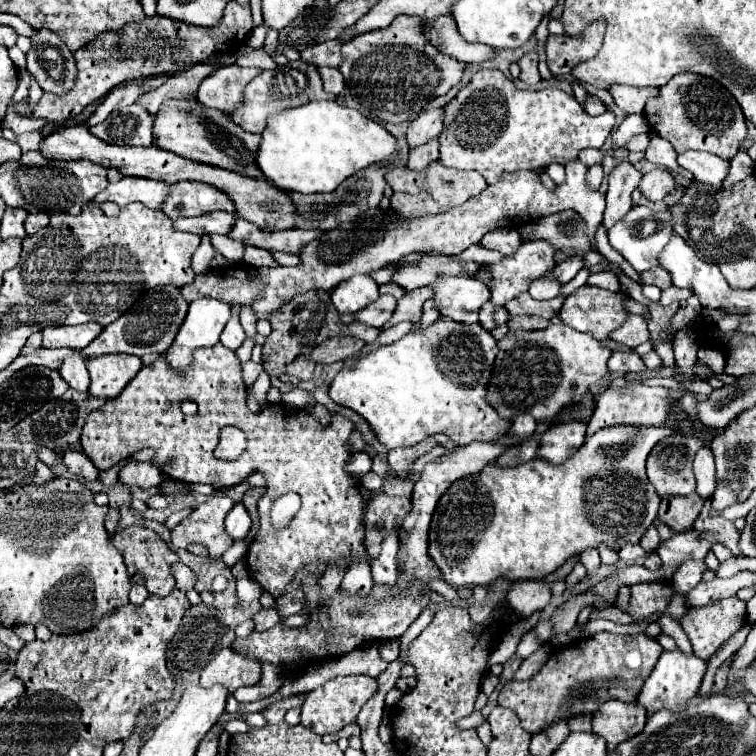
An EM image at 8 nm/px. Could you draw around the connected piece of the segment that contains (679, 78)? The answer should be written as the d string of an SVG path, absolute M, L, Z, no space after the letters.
M695 73L675 75L667 85L663 85L659 95L647 101L645 115L651 131L671 141L677 153L699 149L721 159L733 159L747 135L745 115L735 97L715 79Z

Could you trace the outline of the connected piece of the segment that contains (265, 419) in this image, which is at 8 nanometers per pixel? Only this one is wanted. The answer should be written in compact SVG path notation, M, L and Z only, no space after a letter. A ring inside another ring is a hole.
M221 343L195 349L193 363L185 371L173 369L167 355L159 355L151 365L141 367L121 395L105 401L87 417L81 445L99 471L117 465L143 447L155 447L155 465L177 481L205 483L221 489L245 481L251 473L263 473L267 493L261 497L261 525L247 551L247 569L251 579L277 597L293 579L295 571L307 563L331 563L339 555L351 561L355 553L365 555L365 499L361 479L345 471L353 455L349 437L355 425L339 413L331 413L331 421L323 425L309 411L283 403L265 405L259 413L249 411L241 367L237 355ZM183 401L197 403L197 415L187 417L181 413ZM227 425L241 427L249 443L235 461L211 457L211 447L217 447L221 429ZM289 491L301 495L303 507L287 529L279 531L277 537L269 537L269 505Z

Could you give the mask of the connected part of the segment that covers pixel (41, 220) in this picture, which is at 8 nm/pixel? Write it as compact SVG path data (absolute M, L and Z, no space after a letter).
M45 213L29 215L29 217L25 219L25 231L27 231L27 233L35 233L35 231L39 231L41 227L45 227L47 223L49 223L49 215L45 215Z

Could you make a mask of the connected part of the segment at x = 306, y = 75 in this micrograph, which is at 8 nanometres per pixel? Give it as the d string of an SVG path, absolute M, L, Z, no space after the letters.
M289 61L287 65L263 71L257 79L253 79L245 89L245 111L241 111L241 115L229 115L229 117L237 121L237 125L241 125L245 131L261 133L265 129L265 117L269 117L273 111L281 111L285 107L297 107L317 99L337 99L337 97L323 89L323 81L317 73L317 67L303 61Z

